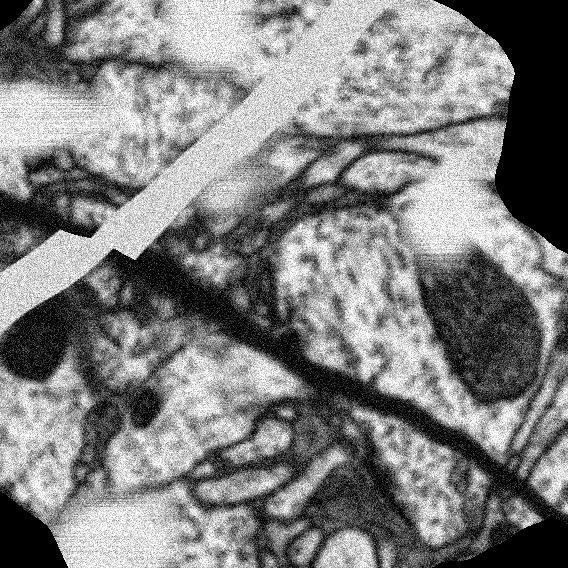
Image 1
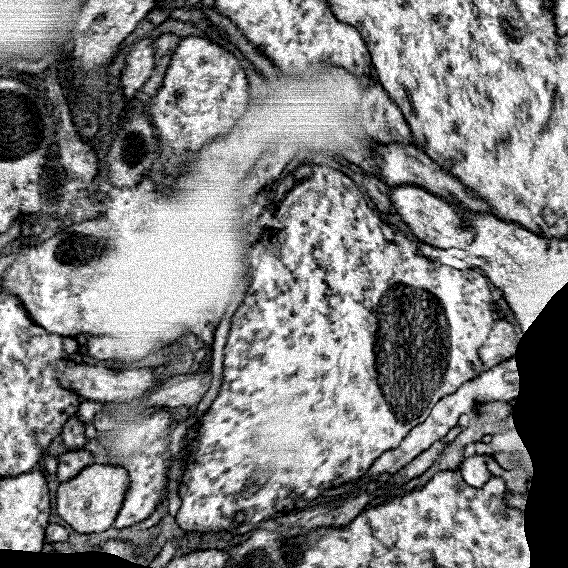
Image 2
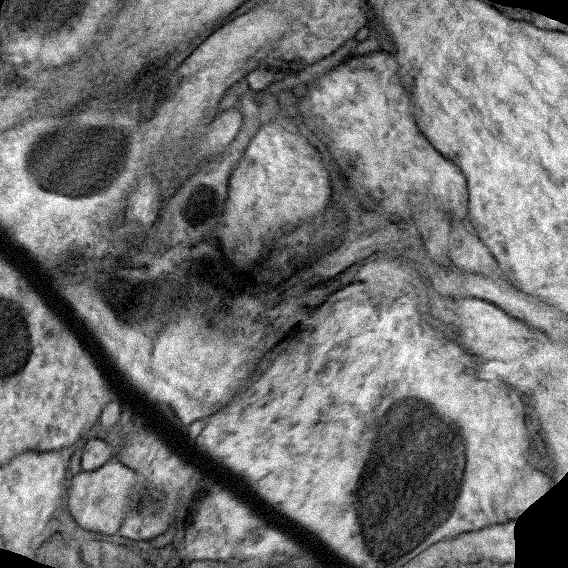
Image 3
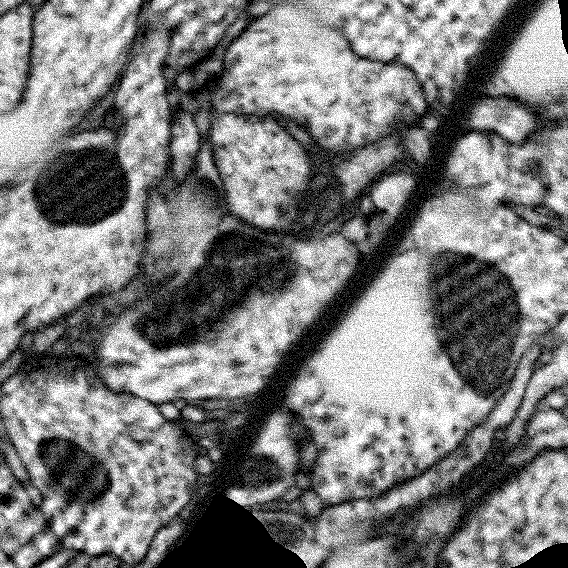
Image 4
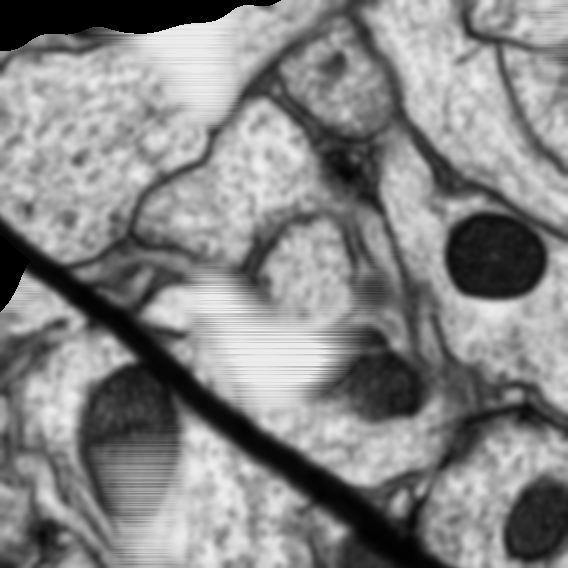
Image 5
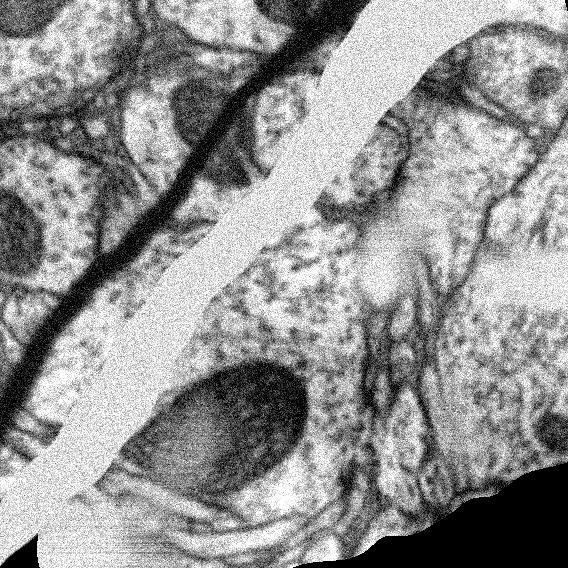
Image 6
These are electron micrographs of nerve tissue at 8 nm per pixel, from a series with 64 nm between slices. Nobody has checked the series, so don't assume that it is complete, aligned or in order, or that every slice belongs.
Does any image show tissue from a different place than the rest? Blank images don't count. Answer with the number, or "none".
none

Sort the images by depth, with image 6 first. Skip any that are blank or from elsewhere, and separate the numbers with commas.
6, 5, 4, 3, 2, 1

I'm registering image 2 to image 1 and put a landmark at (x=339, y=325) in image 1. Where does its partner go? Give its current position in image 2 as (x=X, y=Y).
(x=310, y=249)

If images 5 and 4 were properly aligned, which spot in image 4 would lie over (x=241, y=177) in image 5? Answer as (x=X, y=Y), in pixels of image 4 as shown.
(x=317, y=78)

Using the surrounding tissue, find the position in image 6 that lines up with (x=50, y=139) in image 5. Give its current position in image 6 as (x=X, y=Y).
(x=546, y=344)

